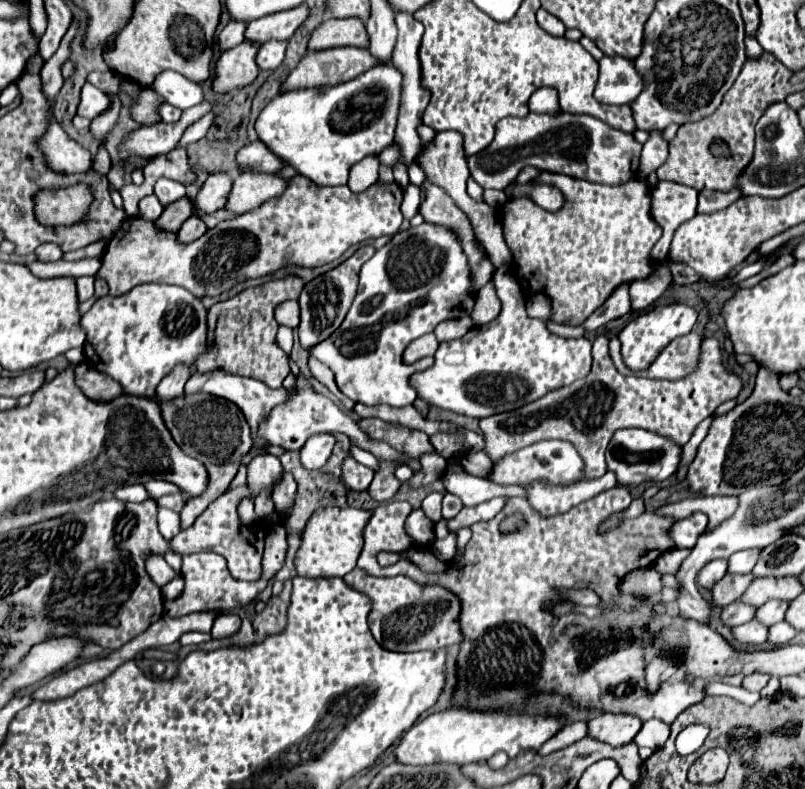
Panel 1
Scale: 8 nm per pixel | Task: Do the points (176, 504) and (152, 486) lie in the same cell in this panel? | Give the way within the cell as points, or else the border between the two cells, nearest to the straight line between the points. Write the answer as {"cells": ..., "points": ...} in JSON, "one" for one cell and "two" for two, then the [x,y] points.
{"cells":"two","points":[[156,499],[164,495],[173,495],[180,493]]}

